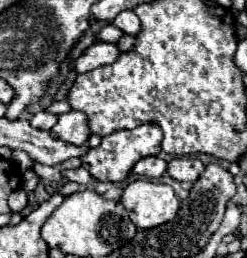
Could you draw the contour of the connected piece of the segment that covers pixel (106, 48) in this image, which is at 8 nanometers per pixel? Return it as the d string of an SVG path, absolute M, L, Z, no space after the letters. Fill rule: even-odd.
M97 42L97 44L89 46L79 58L75 58L75 60L71 62L71 66L73 66L73 70L75 70L77 74L83 74L83 72L95 70L97 66L115 62L115 60L117 60L117 54L119 54L119 48L117 48L115 44Z

